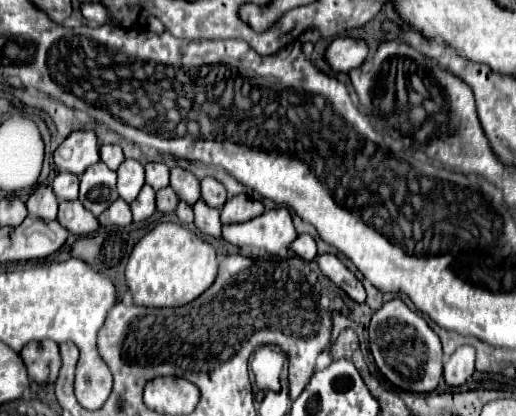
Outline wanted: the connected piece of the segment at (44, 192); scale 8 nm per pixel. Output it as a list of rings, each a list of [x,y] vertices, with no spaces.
[[[39,186],[27,200],[27,212],[33,218],[41,220],[55,220],[57,218],[57,196],[53,194],[51,186]]]

